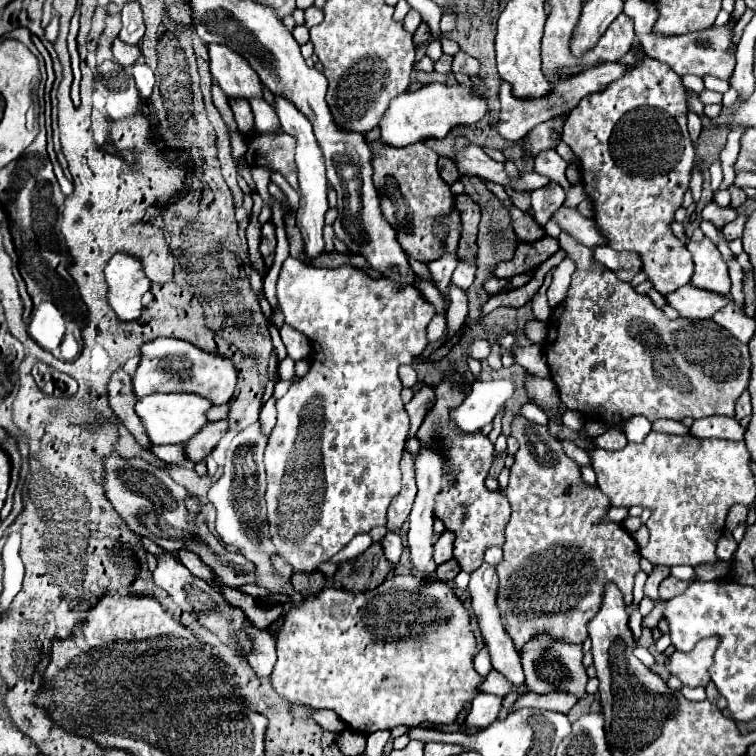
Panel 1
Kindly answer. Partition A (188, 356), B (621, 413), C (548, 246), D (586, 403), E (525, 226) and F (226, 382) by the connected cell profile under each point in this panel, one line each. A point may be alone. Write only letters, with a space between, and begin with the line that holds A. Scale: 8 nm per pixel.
A F
B D
C
E

